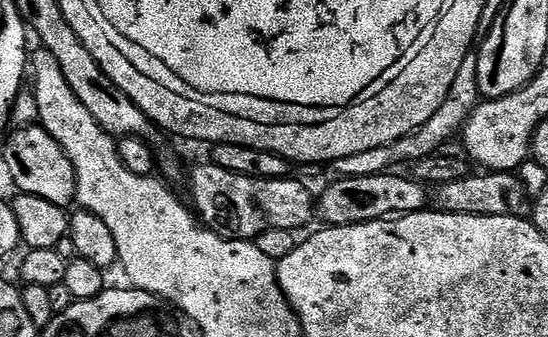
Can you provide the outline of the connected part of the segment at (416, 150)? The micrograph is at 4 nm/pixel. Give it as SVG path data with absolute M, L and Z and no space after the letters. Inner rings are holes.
M471 50L466 53L460 62L460 69L456 72L456 77L449 89L448 96L444 103L432 114L431 119L425 122L421 128L414 130L406 137L394 141L390 145L384 145L380 148L372 149L367 152L360 152L354 156L342 157L332 164L333 170L339 177L355 178L356 176L374 175L385 173L393 166L412 159L420 159L422 156L429 156L437 153L448 137L454 135L465 125L470 114L480 101L478 85L476 84L476 60L477 51Z

